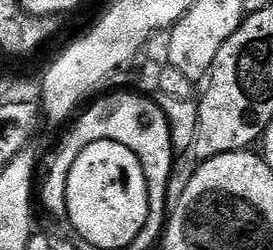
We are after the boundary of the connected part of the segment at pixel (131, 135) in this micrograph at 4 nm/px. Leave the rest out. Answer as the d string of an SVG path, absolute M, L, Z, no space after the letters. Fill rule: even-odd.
M133 92L113 93L117 94L107 94L104 98L97 99L87 111L83 110L70 123L71 131L64 136L63 143L60 144L59 151L56 152L55 159L52 160L51 167L43 178L43 191L41 189L38 191L37 198L39 202L43 201L48 216L55 222L61 224L67 222L67 185L73 160L77 160L77 156L81 156L81 152L89 148L89 144L97 144L101 140L125 144L125 148L129 148L143 166L145 180L155 178L155 194L167 194L171 175L177 170L175 166L177 148L171 139L171 129L165 112L154 97L144 96L143 126L141 126L141 106L137 104L137 100L133 100Z

